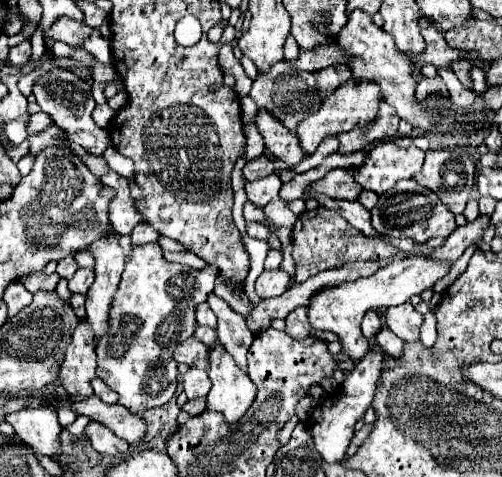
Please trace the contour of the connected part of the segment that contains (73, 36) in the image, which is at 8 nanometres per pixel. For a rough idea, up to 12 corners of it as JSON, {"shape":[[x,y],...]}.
{"shape":[[59,17],[45,35],[65,41],[71,49],[95,29],[83,21]]}

